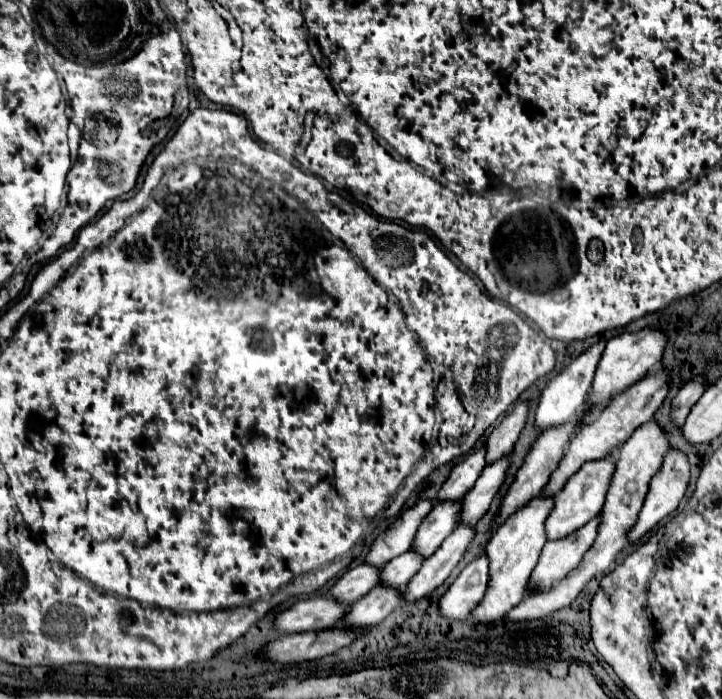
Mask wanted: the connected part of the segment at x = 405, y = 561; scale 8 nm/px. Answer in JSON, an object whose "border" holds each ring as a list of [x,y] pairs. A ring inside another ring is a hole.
{"border":[[[405,552],[405,554],[393,558],[391,562],[387,562],[387,564],[381,568],[379,586],[399,590],[399,588],[405,586],[405,582],[409,582],[409,578],[417,572],[417,566],[421,566],[421,562],[423,562],[423,558],[417,556],[415,552]]]}

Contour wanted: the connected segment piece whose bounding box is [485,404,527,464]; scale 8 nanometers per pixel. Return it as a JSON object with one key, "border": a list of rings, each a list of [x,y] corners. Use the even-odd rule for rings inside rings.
{"border":[[[517,404],[515,410],[511,414],[507,414],[503,418],[503,422],[487,436],[487,440],[485,440],[487,464],[497,462],[499,458],[503,458],[505,454],[509,454],[513,450],[513,444],[517,442],[525,420],[527,420],[527,404]]]}

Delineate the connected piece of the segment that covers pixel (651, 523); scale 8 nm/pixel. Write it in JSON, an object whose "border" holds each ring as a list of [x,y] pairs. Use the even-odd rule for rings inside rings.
{"border":[[[669,450],[665,454],[665,458],[663,458],[663,466],[659,468],[659,472],[649,482],[649,492],[645,496],[645,502],[643,502],[643,508],[639,512],[639,518],[637,518],[635,526],[631,526],[631,530],[627,530],[627,542],[629,544],[637,544],[663,518],[667,518],[671,512],[675,512],[677,506],[679,506],[679,502],[685,496],[687,484],[689,484],[689,462],[687,462],[687,458],[681,452],[677,452],[677,450]]]}

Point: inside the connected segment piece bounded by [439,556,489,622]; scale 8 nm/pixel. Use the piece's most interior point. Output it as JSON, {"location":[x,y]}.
{"location":[468,588]}

